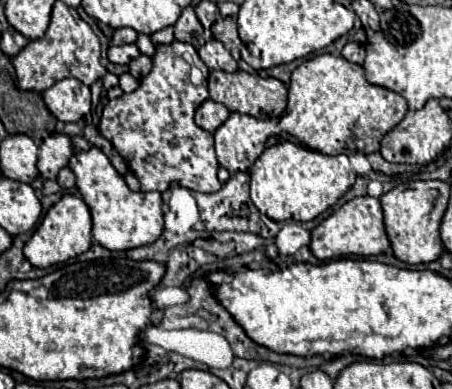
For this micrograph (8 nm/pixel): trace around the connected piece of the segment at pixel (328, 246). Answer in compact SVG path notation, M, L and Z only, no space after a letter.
M364 195L356 197L348 203L344 203L338 211L334 211L328 219L324 219L314 231L312 231L312 241L310 241L310 251L316 259L326 261L326 259L338 259L338 257L350 257L350 255L380 255L390 247L386 229L384 229L384 217L382 217L382 207L380 201Z

